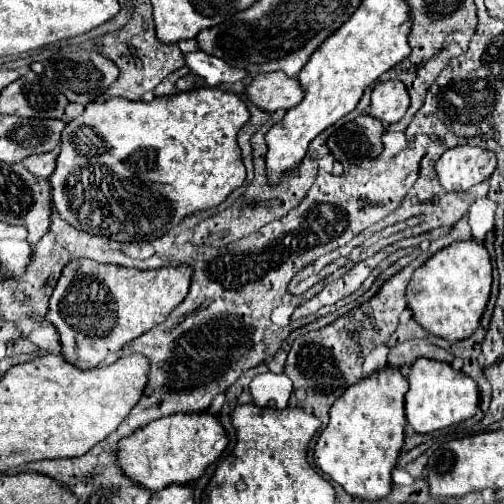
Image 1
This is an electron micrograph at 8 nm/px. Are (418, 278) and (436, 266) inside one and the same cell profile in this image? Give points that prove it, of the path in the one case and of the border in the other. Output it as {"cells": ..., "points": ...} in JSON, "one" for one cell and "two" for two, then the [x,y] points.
{"cells":"one","points":[[428,274]]}

